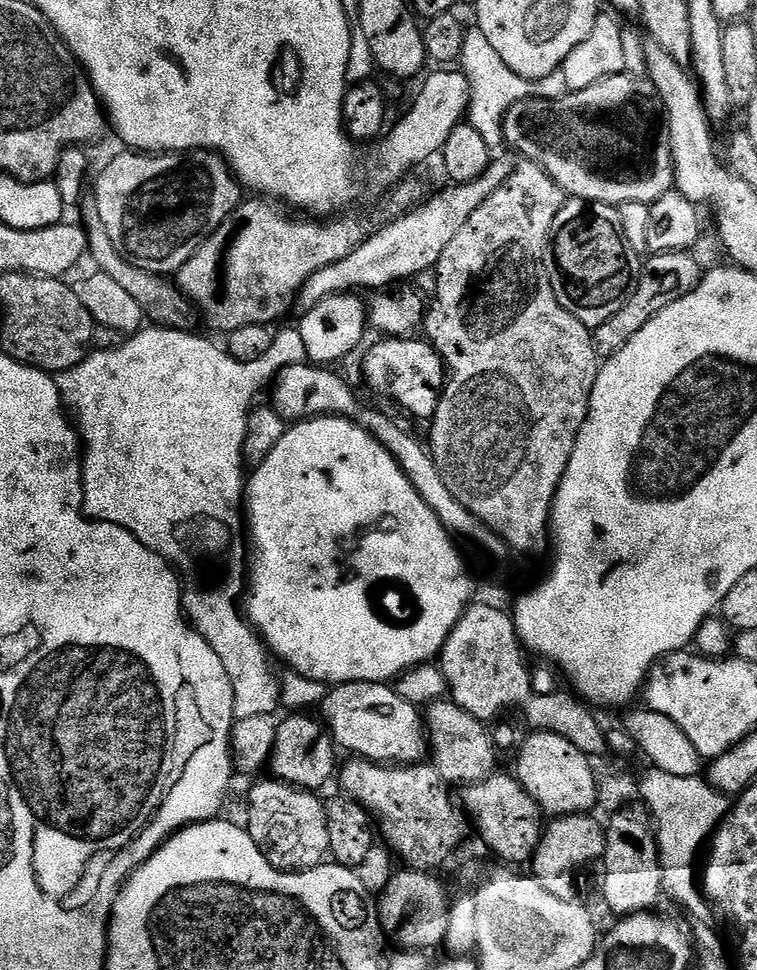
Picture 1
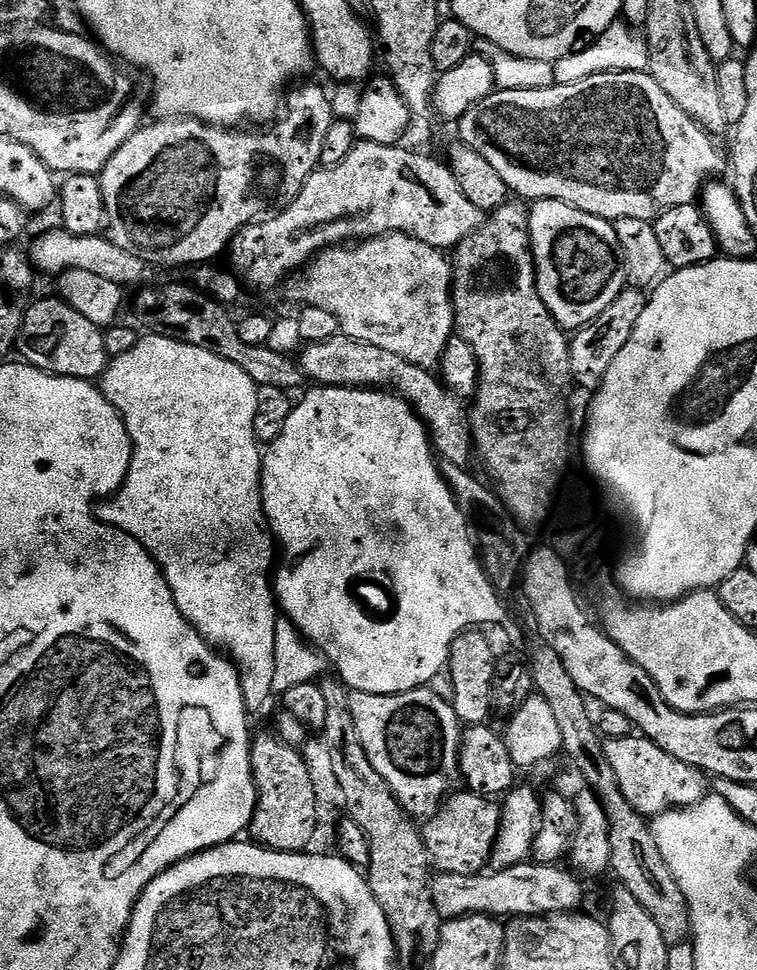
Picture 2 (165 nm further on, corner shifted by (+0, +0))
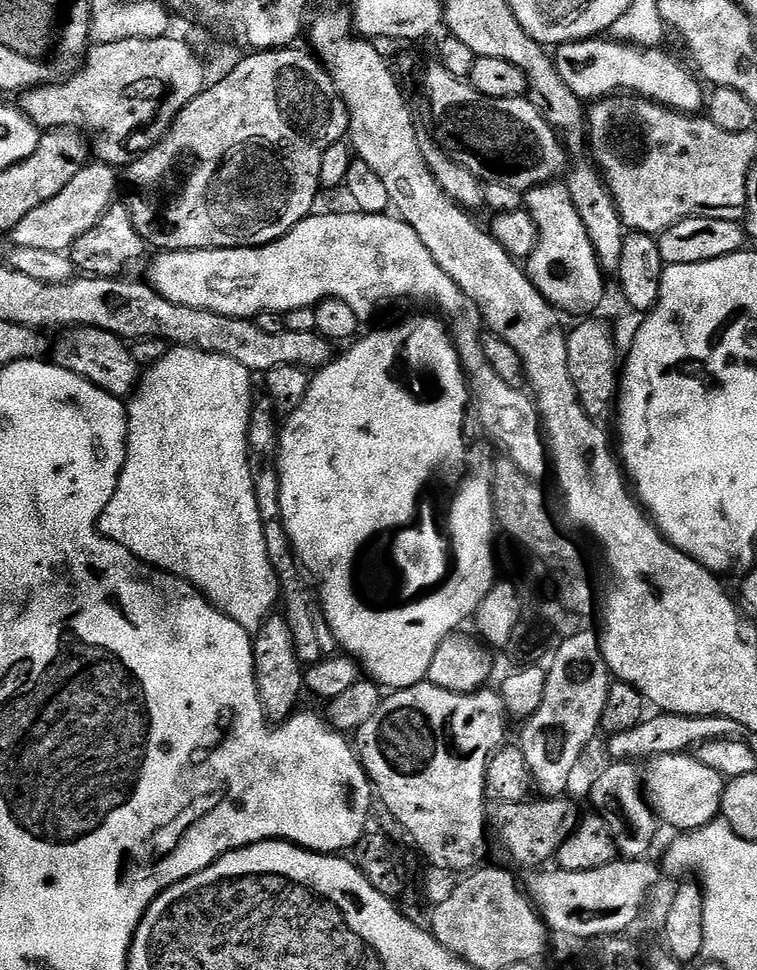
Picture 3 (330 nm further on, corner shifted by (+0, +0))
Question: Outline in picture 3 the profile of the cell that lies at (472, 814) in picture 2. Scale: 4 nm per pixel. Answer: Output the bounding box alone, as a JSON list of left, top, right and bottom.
[490,798,582,870]

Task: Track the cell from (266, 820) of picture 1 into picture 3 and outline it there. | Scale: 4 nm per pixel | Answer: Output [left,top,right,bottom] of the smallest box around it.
[252,614,305,725]

